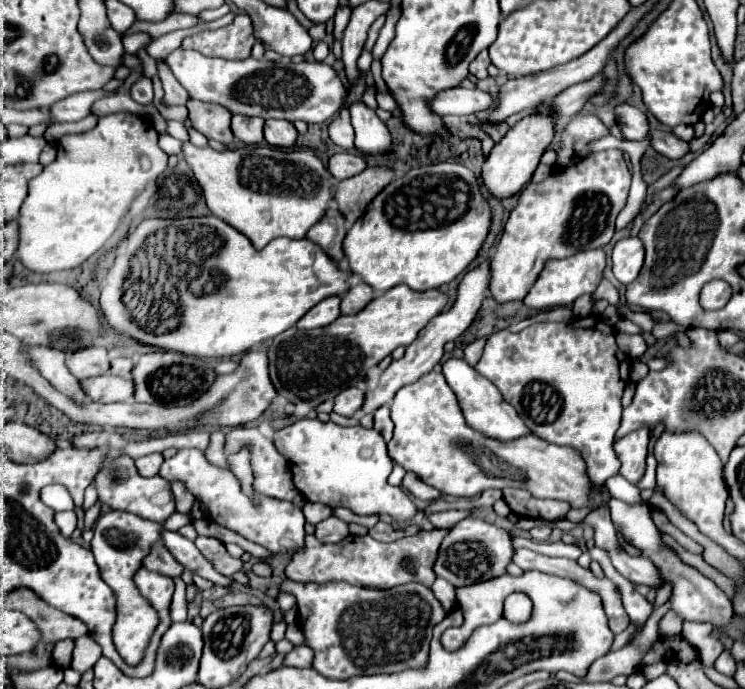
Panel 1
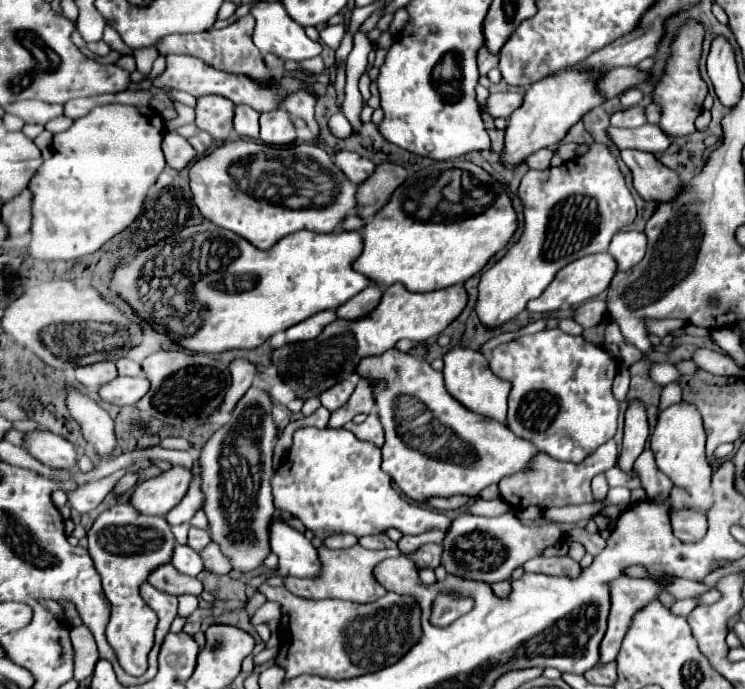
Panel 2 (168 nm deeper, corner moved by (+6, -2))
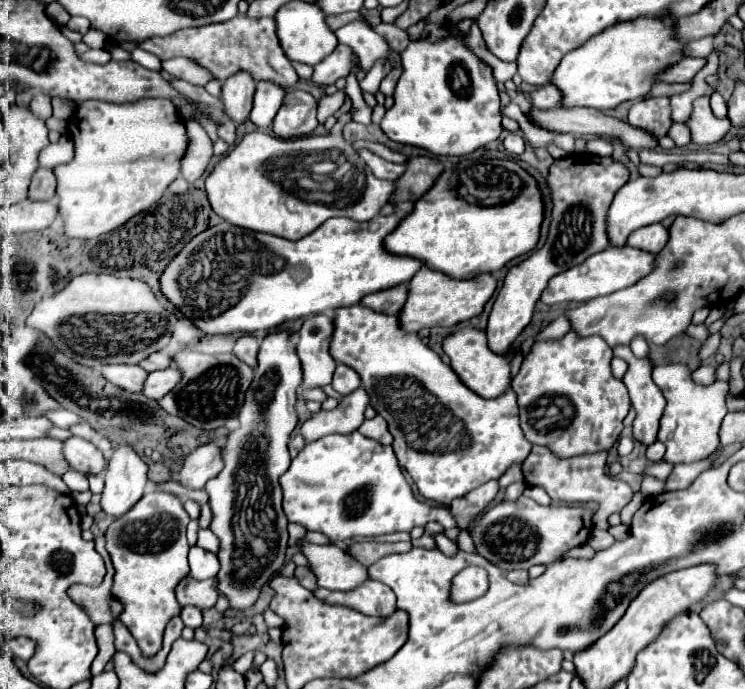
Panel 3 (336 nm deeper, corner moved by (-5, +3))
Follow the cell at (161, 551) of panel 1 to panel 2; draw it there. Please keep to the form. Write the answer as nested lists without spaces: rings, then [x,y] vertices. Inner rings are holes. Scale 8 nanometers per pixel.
[[[163,564],[161,568],[155,568],[149,574],[147,582],[151,586],[155,586],[157,590],[169,592],[173,596],[179,596],[179,594],[195,594],[195,596],[199,596],[201,590],[203,590],[203,584],[197,578],[191,578],[191,576],[185,576],[185,574],[177,572],[171,564]]]

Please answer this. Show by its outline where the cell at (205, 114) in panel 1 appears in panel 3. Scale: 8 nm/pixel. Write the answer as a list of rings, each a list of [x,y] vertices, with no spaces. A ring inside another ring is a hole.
[[[238,71],[238,75],[228,77],[222,83],[224,111],[232,121],[244,123],[248,119],[254,91],[256,91],[256,81],[252,79],[252,75],[246,75],[242,71]]]

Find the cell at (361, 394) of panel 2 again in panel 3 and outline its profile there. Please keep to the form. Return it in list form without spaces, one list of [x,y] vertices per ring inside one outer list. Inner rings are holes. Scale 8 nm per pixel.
[[[360,387],[354,393],[346,395],[338,403],[336,409],[332,409],[332,411],[318,411],[308,421],[304,421],[302,427],[300,427],[300,435],[306,441],[316,441],[316,439],[320,439],[324,435],[330,435],[330,433],[350,435],[364,421],[366,405],[368,405],[368,395]]]

